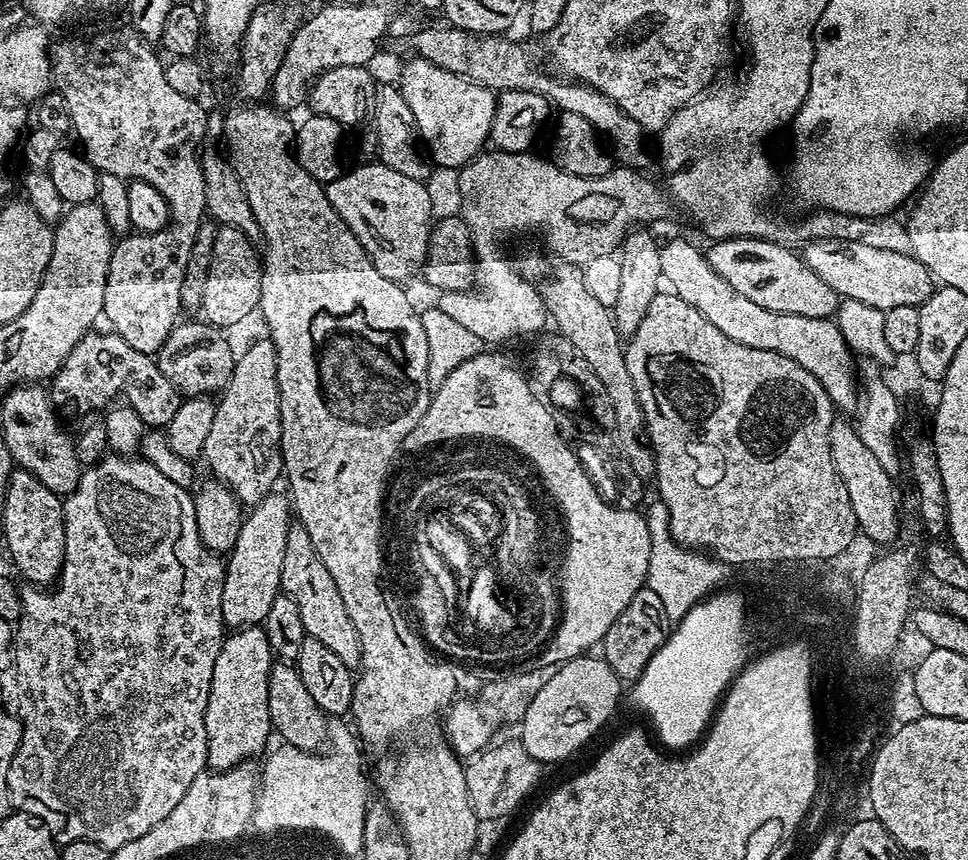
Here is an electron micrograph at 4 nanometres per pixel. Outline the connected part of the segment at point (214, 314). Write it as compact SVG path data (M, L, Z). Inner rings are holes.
M234 226L218 227L206 279L203 319L221 330L232 328L235 324L242 323L251 312L255 313L259 309L261 290L262 256L257 245Z

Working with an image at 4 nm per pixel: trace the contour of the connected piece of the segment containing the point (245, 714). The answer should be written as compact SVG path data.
M260 626L233 631L220 647L204 719L209 769L227 772L230 768L239 768L269 747L268 735L273 735L274 729L270 718L268 675L273 663L272 647Z

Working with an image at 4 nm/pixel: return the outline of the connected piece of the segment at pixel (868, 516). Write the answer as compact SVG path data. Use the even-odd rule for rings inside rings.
M833 419L830 426L830 452L846 486L846 494L850 494L850 506L854 506L857 529L872 540L892 540L900 528L900 520L896 517L896 492L892 489L893 477L882 470L882 462L878 462L877 456L866 447L866 442L862 442L853 421L848 420L851 419Z

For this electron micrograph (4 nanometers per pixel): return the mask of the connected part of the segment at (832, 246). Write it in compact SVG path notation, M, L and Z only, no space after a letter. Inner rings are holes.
M815 238L807 241L809 244L802 249L804 262L830 286L837 295L866 302L868 306L874 306L885 312L894 306L919 306L930 299L934 291L934 276L928 268L911 252L899 252L898 250L886 250L878 246L862 246L862 242L838 242L837 240L818 240Z

